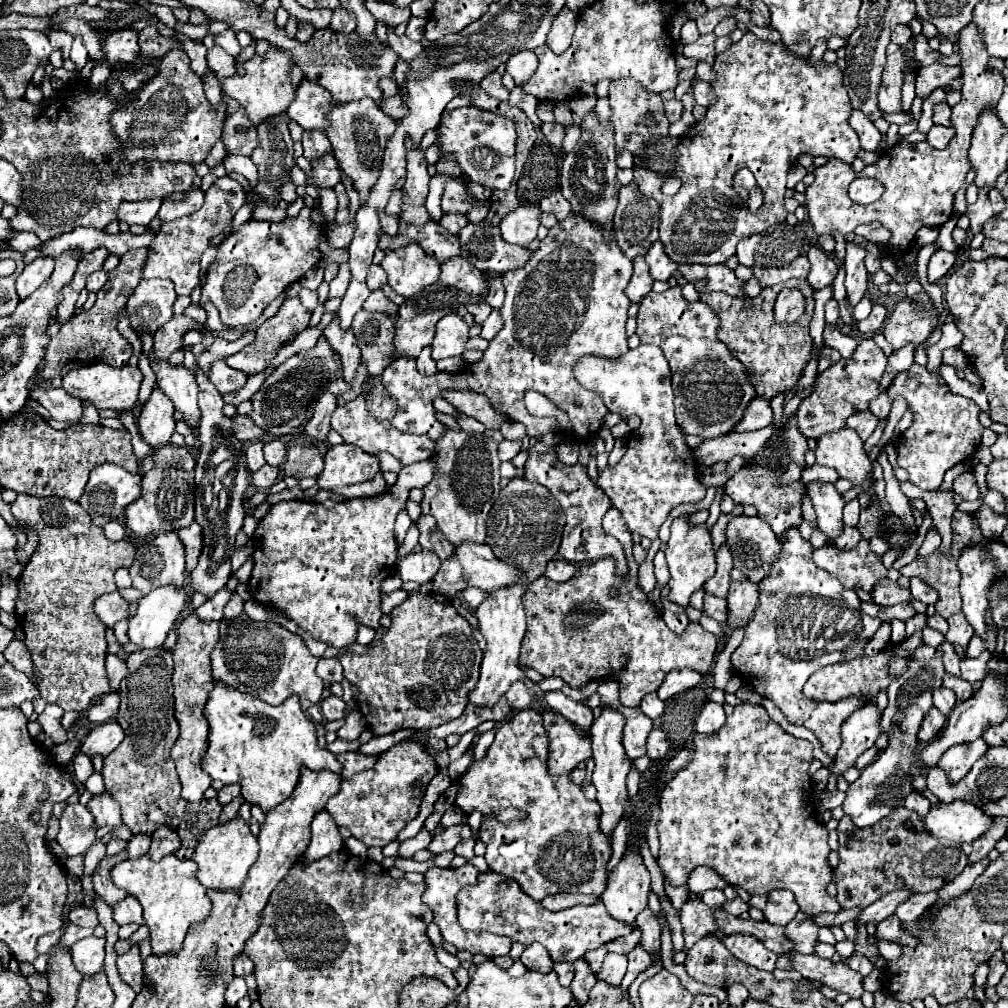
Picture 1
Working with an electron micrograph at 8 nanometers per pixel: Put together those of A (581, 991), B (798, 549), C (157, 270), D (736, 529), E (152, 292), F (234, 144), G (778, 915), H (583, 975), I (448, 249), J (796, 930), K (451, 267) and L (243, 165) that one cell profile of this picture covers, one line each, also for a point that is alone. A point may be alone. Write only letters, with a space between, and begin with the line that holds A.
A H
B
C
D
E
F
G
I
J
K
L

